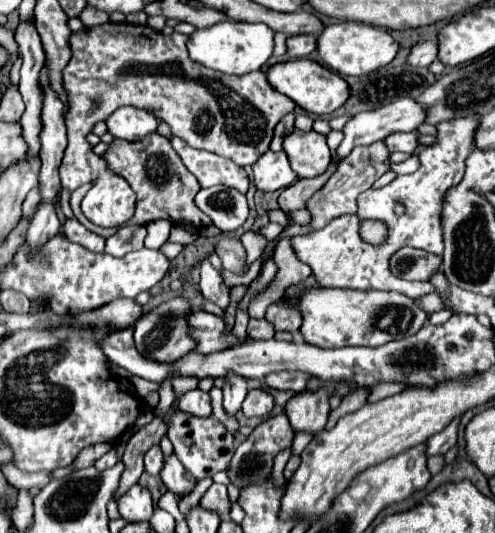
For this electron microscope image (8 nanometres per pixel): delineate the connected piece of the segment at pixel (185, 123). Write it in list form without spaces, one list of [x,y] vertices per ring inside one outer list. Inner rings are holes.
[[[107,22],[97,28],[87,28],[79,34],[71,34],[71,50],[73,58],[63,70],[63,84],[69,90],[69,114],[65,116],[69,146],[65,150],[63,162],[59,166],[61,186],[69,192],[77,190],[85,182],[95,182],[93,188],[83,198],[83,214],[101,228],[119,228],[129,222],[135,214],[137,196],[131,186],[121,178],[107,170],[105,160],[91,152],[91,146],[85,142],[85,136],[91,132],[93,124],[105,120],[119,106],[135,106],[141,110],[149,110],[153,116],[165,120],[171,126],[171,132],[185,140],[189,146],[203,148],[207,152],[219,154],[223,158],[233,160],[237,166],[251,166],[257,162],[261,154],[269,150],[273,128],[277,122],[293,112],[293,100],[277,94],[269,82],[265,72],[249,72],[243,76],[227,76],[221,72],[213,72],[197,62],[193,62],[185,50],[187,36],[173,32],[171,36],[163,36],[161,32],[151,30],[149,26],[133,26],[133,24],[113,24]]]

